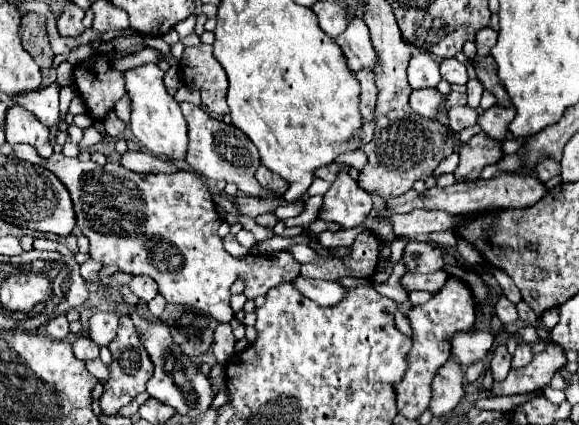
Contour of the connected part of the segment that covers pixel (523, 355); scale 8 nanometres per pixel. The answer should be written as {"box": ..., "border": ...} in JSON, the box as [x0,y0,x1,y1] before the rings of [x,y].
{"box":[513,341,533,367],"border":[[[519,341],[517,351],[513,353],[513,367],[525,367],[525,365],[531,363],[531,359],[533,359],[531,345],[525,343],[525,341]]]}

